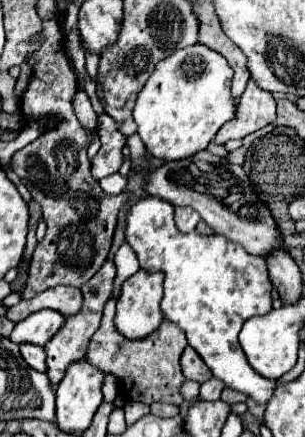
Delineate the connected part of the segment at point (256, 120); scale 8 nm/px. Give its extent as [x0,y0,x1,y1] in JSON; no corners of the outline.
[215,81,275,145]

